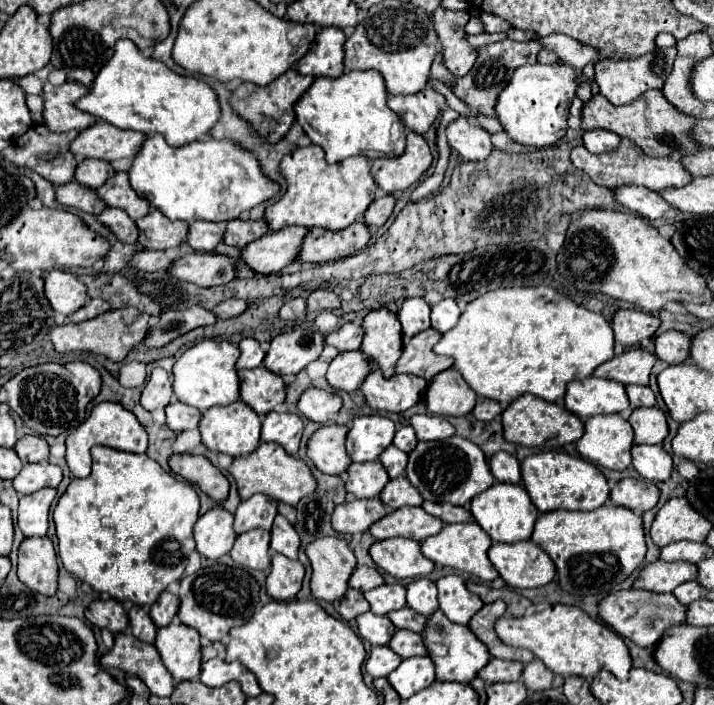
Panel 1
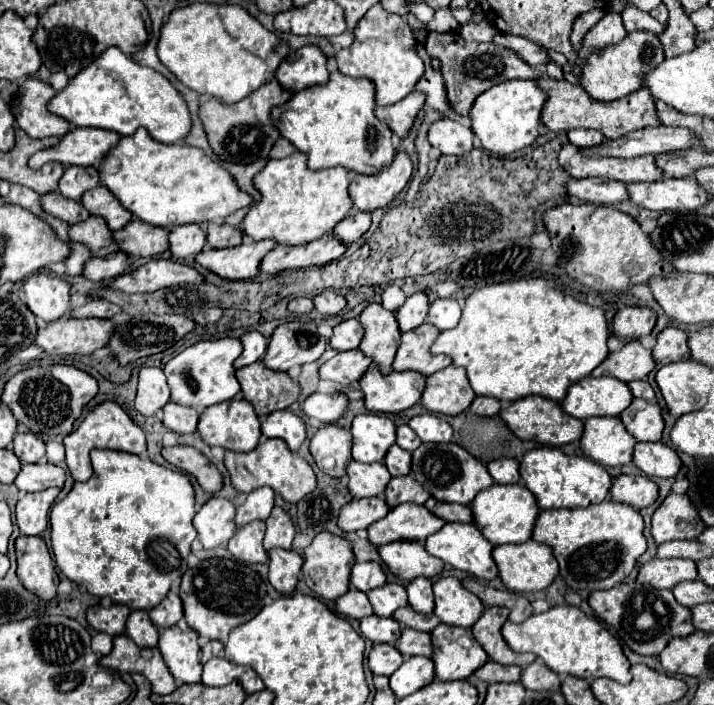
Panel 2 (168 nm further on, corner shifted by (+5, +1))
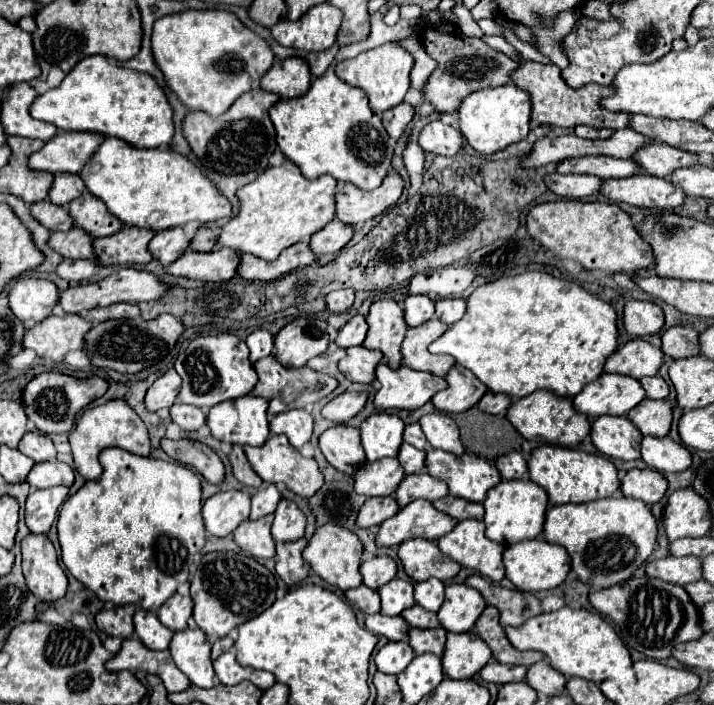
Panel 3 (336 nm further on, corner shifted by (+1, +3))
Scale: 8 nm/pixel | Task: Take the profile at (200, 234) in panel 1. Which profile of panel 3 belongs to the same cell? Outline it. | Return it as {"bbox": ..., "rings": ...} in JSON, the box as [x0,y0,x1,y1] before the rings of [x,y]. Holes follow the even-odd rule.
{"bbox":[148,226,190,266],"rings":[[[176,226],[170,230],[156,232],[148,244],[148,250],[156,260],[162,262],[162,266],[170,266],[170,262],[174,262],[176,258],[180,258],[186,252],[188,244],[190,244],[190,240],[184,236],[184,230],[180,226]]]}

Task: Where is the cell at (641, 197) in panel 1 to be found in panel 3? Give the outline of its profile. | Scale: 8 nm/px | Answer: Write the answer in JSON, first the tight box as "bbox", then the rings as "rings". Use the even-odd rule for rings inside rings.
{"bbox":[544,174,600,200],"rings":[[[546,174],[544,182],[548,186],[548,190],[552,190],[554,194],[562,196],[562,198],[570,198],[570,200],[580,200],[592,194],[598,194],[598,186],[600,186],[600,178],[594,176],[580,176],[580,174]]]}

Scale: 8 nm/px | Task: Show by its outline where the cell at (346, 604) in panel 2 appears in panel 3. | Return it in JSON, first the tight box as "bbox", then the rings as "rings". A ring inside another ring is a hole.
{"bbox":[346,586,380,614],"rings":[[[358,586],[358,588],[352,588],[346,592],[346,598],[356,604],[362,612],[366,614],[376,614],[380,612],[380,596],[376,590],[368,588],[368,586]]]}

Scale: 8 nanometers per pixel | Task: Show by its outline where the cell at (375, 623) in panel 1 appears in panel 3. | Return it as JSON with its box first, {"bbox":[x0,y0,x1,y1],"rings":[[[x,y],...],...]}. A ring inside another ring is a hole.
{"bbox":[366,614,408,640],"rings":[[[372,614],[366,618],[366,628],[374,634],[382,634],[388,640],[408,640],[408,624],[400,616]]]}

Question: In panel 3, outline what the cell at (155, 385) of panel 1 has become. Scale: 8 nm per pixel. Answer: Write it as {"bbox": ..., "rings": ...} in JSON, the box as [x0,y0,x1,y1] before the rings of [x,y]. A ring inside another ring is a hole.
{"bbox":[146,370,182,412],"rings":[[[168,370],[164,376],[160,376],[146,392],[146,408],[150,412],[156,412],[160,408],[170,408],[176,402],[176,396],[180,392],[182,378],[178,378],[176,370]]]}

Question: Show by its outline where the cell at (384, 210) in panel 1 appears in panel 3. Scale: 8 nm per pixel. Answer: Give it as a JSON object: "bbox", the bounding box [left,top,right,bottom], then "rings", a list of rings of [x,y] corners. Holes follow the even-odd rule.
{"bbox":[310,222,354,256],"rings":[[[328,222],[322,230],[318,230],[310,238],[310,250],[314,250],[316,256],[320,254],[334,254],[340,248],[344,248],[354,234],[352,226],[342,226],[342,222]]]}

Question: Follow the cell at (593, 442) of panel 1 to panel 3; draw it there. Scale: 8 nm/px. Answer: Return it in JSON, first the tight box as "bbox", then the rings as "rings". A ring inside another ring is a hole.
{"bbox":[592,416,642,458],"rings":[[[598,416],[592,422],[592,444],[608,458],[640,458],[642,432],[628,416]]]}

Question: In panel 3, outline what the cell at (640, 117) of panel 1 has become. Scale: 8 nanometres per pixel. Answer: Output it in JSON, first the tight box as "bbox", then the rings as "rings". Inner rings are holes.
{"bbox":[510,60,630,130],"rings":[[[524,60],[518,68],[510,74],[512,82],[530,94],[532,114],[530,118],[538,124],[546,126],[560,126],[560,128],[574,128],[578,124],[590,124],[594,128],[612,128],[620,130],[626,128],[630,122],[630,114],[610,114],[598,106],[598,94],[606,94],[606,86],[600,84],[586,84],[578,90],[566,86],[560,76],[560,68],[554,64],[538,64],[532,60]]]}

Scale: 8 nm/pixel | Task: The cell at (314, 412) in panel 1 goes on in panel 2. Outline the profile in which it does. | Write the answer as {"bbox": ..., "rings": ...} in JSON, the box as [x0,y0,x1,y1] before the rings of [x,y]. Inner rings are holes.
{"bbox":[300,392,348,424],"rings":[[[312,392],[302,400],[300,410],[310,418],[318,418],[320,422],[330,424],[342,416],[346,404],[348,404],[348,398],[344,392],[336,392],[336,394]]]}

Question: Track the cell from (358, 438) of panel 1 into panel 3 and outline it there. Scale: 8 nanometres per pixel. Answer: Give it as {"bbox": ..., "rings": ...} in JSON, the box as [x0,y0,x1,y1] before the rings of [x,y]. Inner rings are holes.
{"bbox":[362,414,404,462],"rings":[[[372,414],[362,422],[362,446],[370,462],[396,456],[402,444],[404,422],[396,414]]]}

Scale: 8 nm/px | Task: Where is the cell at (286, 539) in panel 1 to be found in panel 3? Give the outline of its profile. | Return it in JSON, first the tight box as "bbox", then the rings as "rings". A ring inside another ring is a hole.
{"bbox":[272,498,306,542],"rings":[[[282,498],[276,508],[276,518],[272,524],[272,536],[276,542],[290,542],[300,540],[304,536],[306,516],[304,512],[292,502]]]}

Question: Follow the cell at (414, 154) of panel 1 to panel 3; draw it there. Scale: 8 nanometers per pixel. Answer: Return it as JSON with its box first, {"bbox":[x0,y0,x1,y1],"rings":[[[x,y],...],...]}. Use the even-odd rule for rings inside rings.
{"bbox":[334,174,404,226],"rings":[[[388,174],[382,184],[370,192],[358,190],[356,186],[350,186],[348,182],[336,184],[334,200],[336,200],[336,218],[342,224],[358,226],[366,220],[372,220],[380,214],[384,214],[388,208],[392,208],[400,194],[402,194],[404,182],[398,174]]]}

